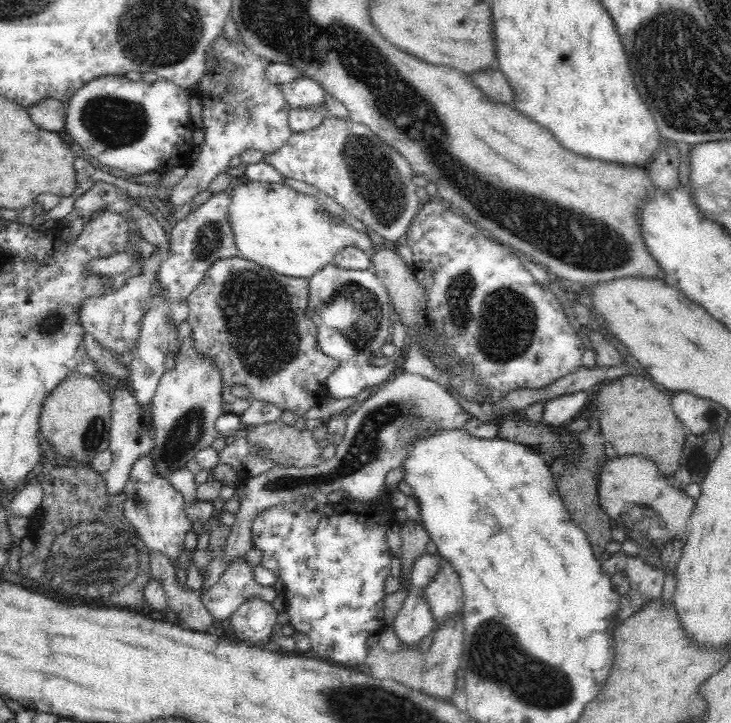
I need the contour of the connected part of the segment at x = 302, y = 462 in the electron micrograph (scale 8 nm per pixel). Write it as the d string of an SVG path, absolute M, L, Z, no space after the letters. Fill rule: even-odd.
M280 418L249 428L246 437L250 454L269 458L276 466L305 467L322 462L322 449L312 431L306 427L298 431L282 423Z

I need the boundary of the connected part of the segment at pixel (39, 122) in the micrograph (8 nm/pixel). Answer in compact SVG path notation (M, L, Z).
M46 98L26 108L30 120L42 130L60 132L65 128L67 105L54 98Z

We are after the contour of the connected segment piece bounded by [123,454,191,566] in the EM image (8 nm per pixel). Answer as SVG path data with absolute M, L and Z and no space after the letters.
M149 454L140 456L132 464L132 470L123 491L127 497L124 504L124 517L136 530L138 537L149 550L149 554L164 554L164 557L168 557L172 565L176 566L191 526L183 510L185 503L182 493L178 493L169 480L156 474L156 468Z

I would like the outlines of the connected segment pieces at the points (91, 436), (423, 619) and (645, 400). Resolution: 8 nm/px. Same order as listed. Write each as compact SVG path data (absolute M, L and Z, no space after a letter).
M70 372L64 382L60 382L42 404L39 432L49 458L56 463L76 460L91 464L94 456L109 450L111 433L111 397L102 390L99 378L90 378L80 372Z
M413 588L393 621L394 632L403 647L417 646L436 628L421 590Z
M636 374L620 376L612 384L599 385L598 396L591 398L600 432L614 444L616 454L638 454L650 459L664 476L680 470L680 456L686 444L687 428L678 424L670 400L658 392L648 378Z

